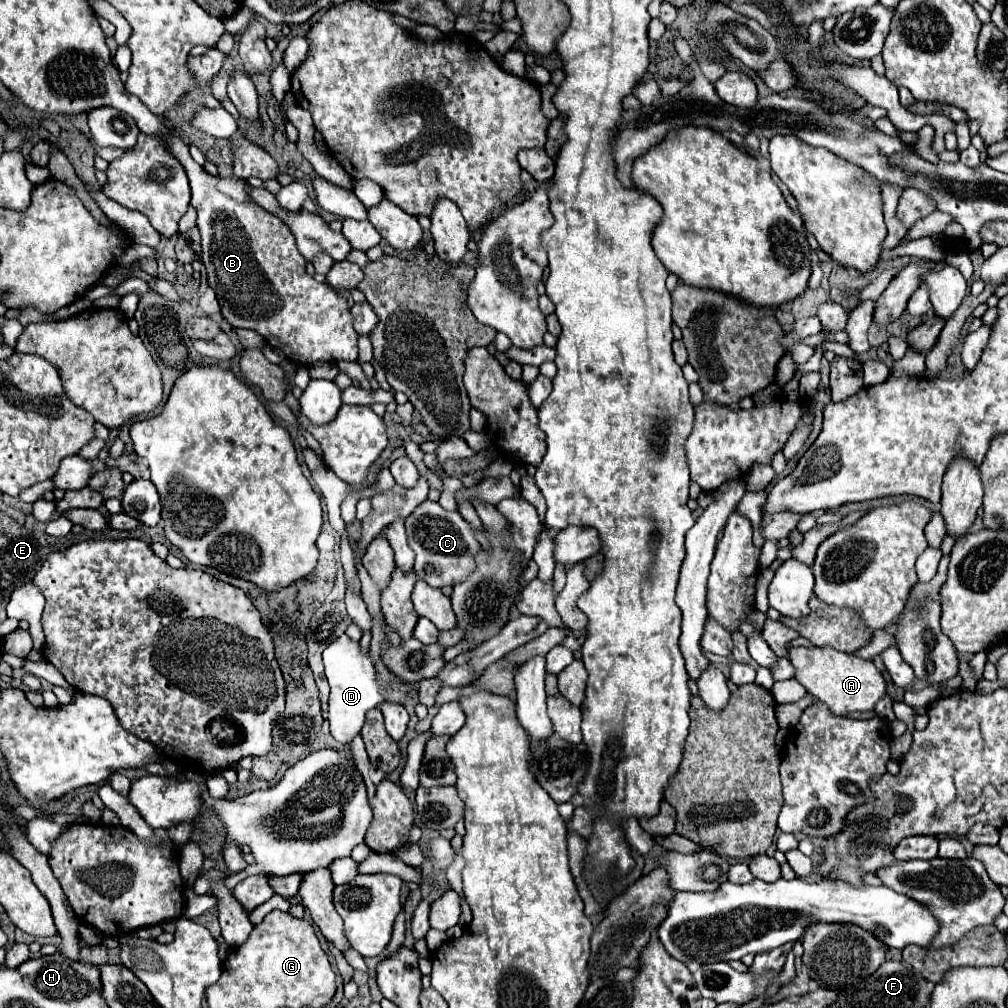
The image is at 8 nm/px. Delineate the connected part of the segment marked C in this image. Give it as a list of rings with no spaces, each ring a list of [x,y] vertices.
[[[426,499],[414,509],[412,515],[406,517],[406,535],[410,549],[416,553],[414,571],[418,579],[426,581],[428,585],[436,589],[454,585],[466,579],[468,573],[474,569],[474,555],[480,551],[480,543],[458,511],[446,511],[444,507],[440,507],[440,503]]]

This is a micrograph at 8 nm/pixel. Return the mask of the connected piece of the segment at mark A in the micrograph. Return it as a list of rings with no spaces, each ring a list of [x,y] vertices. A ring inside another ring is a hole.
[[[790,647],[790,663],[796,669],[796,679],[818,701],[826,703],[834,715],[854,711],[874,711],[874,705],[886,691],[882,673],[872,661],[860,659],[852,653],[840,653],[830,647]]]

